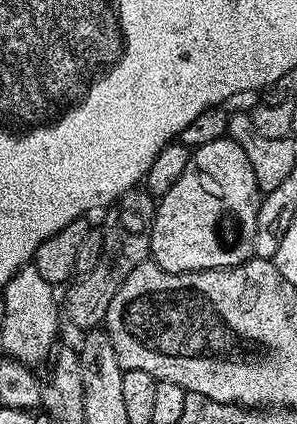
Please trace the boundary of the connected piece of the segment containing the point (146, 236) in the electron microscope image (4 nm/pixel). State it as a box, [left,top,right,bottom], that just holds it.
[63,188,154,332]

